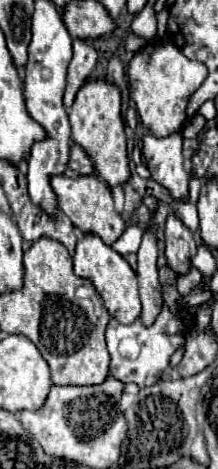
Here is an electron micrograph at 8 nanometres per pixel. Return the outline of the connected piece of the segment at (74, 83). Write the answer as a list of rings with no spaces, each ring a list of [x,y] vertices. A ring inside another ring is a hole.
[[[85,39],[73,41],[73,59],[69,63],[69,75],[67,75],[67,91],[65,91],[65,107],[71,109],[77,89],[91,77],[97,63],[97,51],[93,45],[89,45]]]

